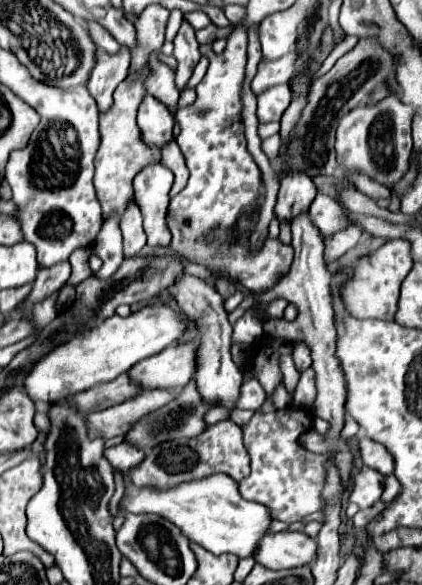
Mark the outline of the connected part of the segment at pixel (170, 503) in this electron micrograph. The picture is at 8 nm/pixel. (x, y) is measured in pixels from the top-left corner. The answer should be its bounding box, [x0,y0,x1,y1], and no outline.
[121,473,271,557]

